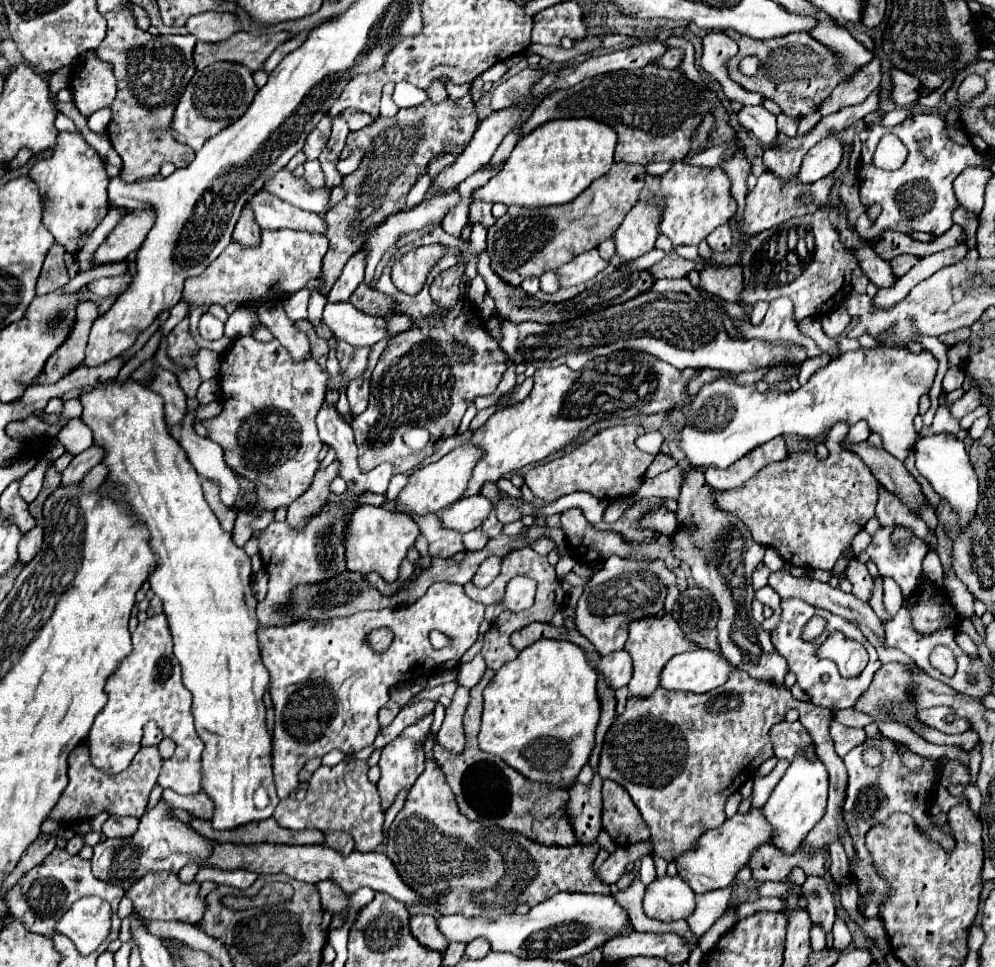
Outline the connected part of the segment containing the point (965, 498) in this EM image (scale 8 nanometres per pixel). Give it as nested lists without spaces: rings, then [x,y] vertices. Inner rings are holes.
[[[941,433],[930,436],[921,437],[914,445],[915,466],[919,469],[919,473],[929,479],[929,483],[933,483],[933,489],[949,499],[951,507],[959,513],[959,523],[967,525],[967,519],[971,519],[971,515],[977,509],[977,475],[969,463],[969,455],[965,451],[965,445],[961,439],[957,439],[953,433]]]

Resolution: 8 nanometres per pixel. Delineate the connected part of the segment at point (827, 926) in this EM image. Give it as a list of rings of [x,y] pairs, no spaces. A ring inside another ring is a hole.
[[[807,877],[803,887],[803,899],[807,901],[807,911],[813,923],[819,923],[825,931],[831,931],[835,921],[835,901],[827,887],[825,877]]]

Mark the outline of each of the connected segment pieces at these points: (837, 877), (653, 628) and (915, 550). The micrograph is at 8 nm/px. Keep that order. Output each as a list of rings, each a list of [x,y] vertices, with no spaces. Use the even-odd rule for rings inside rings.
[[[839,842],[829,846],[831,855],[830,874],[832,879],[838,884],[844,884],[850,877],[849,860],[843,845]]]
[[[665,615],[663,619],[657,617],[647,617],[647,619],[639,619],[635,623],[631,623],[629,629],[629,639],[625,643],[625,649],[631,653],[633,657],[633,679],[629,681],[629,693],[633,697],[647,697],[651,695],[655,689],[659,689],[659,673],[663,671],[663,667],[667,665],[667,661],[677,655],[677,653],[685,653],[687,650],[695,650],[695,643],[691,643],[685,633],[679,629],[679,625],[675,623],[673,617]]]
[[[881,527],[865,553],[857,555],[859,561],[867,563],[873,559],[881,575],[891,575],[899,585],[905,597],[913,595],[921,575],[921,561],[929,553],[929,547],[921,539],[913,539],[905,549],[895,549],[891,545],[891,527]]]

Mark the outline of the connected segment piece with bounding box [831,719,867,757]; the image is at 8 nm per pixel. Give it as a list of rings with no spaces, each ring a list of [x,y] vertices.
[[[831,719],[831,739],[835,743],[835,751],[839,757],[845,757],[851,749],[855,749],[857,745],[867,741],[867,735],[863,729],[853,729],[853,727],[845,727],[841,723],[837,723],[835,719]]]

